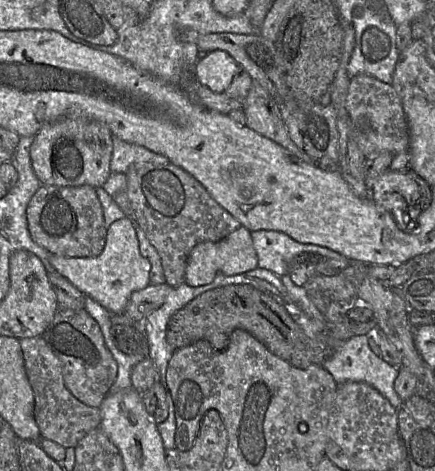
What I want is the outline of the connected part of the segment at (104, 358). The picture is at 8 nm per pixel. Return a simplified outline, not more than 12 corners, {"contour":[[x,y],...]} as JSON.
{"contour":[[59,306],[41,337],[67,389],[99,408],[118,366],[85,309]]}

